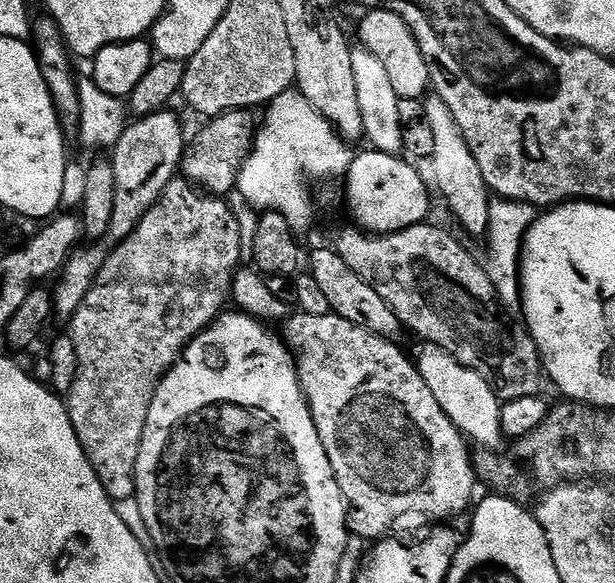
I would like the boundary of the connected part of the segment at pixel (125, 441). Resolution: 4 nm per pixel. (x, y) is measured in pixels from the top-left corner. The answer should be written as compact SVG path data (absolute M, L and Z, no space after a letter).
M175 179L163 191L163 195L143 215L143 219L135 227L133 234L127 240L120 242L116 246L114 253L110 252L106 256L103 267L99 275L93 281L91 291L83 299L83 303L71 318L73 330L71 336L74 341L75 351L78 352L78 371L75 375L74 385L67 394L67 404L69 406L69 418L75 427L75 435L79 435L79 443L95 471L99 475L99 483L103 483L103 491L115 503L122 503L134 496L137 492L137 460L139 459L139 447L143 439L143 431L147 427L147 411L151 411L151 403L155 399L155 391L161 386L161 381L169 373L170 369L176 365L181 357L181 352L186 349L189 342L194 337L200 335L204 329L208 329L219 314L226 308L233 292L233 277L237 274L241 261L241 221L233 214L233 209L229 206L228 200L214 197L193 184L192 181Z

